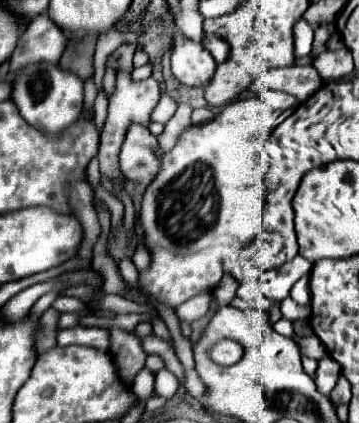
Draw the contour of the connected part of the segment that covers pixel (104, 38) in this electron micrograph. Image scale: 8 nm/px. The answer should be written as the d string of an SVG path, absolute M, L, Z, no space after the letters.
M113 28L98 37L93 55L94 82L98 91L103 88L102 81L105 73L105 62L108 56L121 44L125 42L137 43L137 39L138 34L136 32L126 34L120 32L117 28Z

